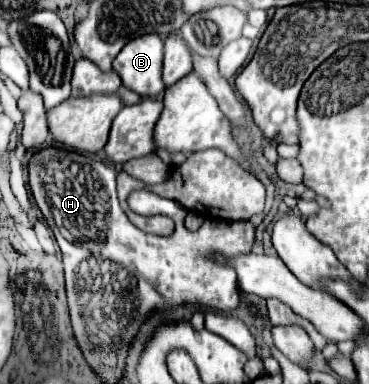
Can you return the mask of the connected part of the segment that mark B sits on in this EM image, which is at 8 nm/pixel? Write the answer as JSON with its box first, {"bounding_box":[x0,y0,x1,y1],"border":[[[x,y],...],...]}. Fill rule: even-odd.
{"bounding_box":[114,35,166,97],"border":[[[144,35],[132,39],[114,59],[114,71],[120,75],[122,85],[136,91],[142,97],[158,97],[166,85],[162,81],[162,61],[164,61],[164,41],[158,35]]]}

